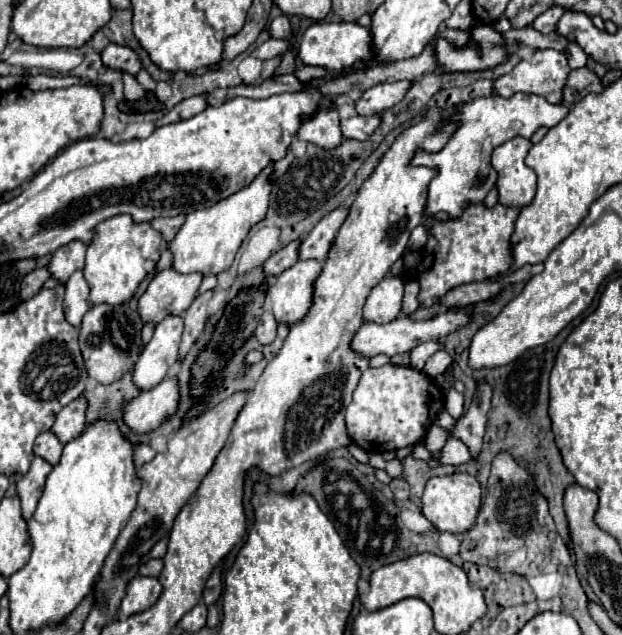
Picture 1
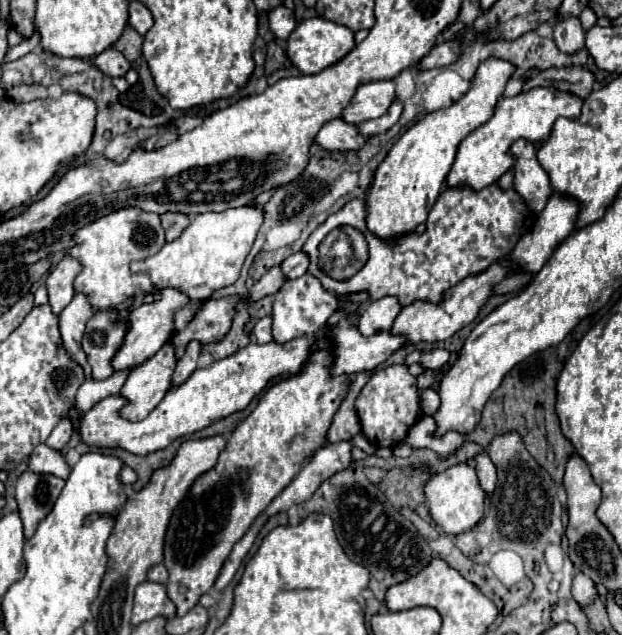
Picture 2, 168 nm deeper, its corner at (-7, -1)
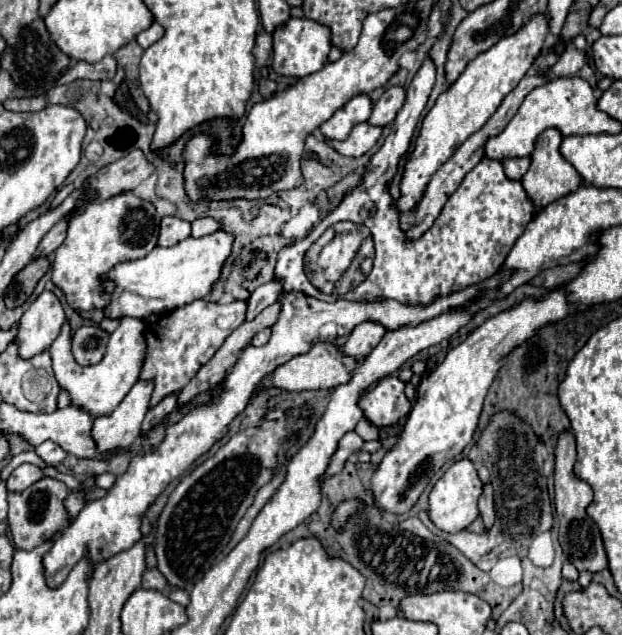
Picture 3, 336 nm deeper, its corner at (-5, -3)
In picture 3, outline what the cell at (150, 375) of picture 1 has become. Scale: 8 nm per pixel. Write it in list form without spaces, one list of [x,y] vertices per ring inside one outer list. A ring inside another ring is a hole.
[[[137,381],[115,411],[101,415],[93,423],[93,435],[101,439],[101,447],[125,447],[141,433],[143,417],[149,409],[153,381]]]

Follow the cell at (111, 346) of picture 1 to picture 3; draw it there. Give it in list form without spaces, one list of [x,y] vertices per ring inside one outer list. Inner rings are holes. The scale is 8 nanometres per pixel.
[[[83,325],[73,333],[73,357],[79,365],[97,365],[103,355],[109,341],[109,333],[103,331],[99,325]]]

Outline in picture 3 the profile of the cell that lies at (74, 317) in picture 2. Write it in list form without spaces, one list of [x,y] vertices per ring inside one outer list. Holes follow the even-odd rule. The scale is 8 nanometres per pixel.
[[[123,317],[121,325],[111,333],[107,355],[101,359],[101,363],[93,367],[81,367],[75,363],[73,353],[71,353],[71,335],[73,335],[71,325],[69,321],[63,323],[59,337],[49,347],[49,353],[53,359],[55,377],[61,383],[61,387],[69,391],[73,405],[89,407],[89,411],[93,411],[93,415],[99,417],[113,411],[113,407],[121,403],[121,399],[131,391],[133,383],[137,383],[141,375],[141,367],[147,355],[147,341],[143,333],[145,333],[145,323],[141,319]]]

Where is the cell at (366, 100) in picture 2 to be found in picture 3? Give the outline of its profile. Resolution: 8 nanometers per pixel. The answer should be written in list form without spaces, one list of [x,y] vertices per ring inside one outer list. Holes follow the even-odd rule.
[[[355,95],[351,101],[347,101],[329,121],[325,121],[319,129],[323,131],[325,137],[343,141],[349,137],[351,129],[357,123],[363,123],[371,117],[373,111],[373,101],[369,95]]]

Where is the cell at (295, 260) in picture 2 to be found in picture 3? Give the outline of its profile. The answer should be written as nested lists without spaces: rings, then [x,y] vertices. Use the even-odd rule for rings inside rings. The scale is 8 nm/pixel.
[[[271,279],[269,283],[257,287],[257,289],[253,291],[253,295],[249,297],[247,321],[255,319],[255,317],[265,309],[265,307],[277,303],[279,297],[281,297],[281,293],[283,293],[283,283],[281,283],[281,279]]]

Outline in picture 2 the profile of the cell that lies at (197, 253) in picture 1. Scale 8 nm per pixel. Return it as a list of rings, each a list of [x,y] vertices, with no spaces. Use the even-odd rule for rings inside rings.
[[[237,207],[223,213],[201,213],[183,231],[183,235],[149,257],[131,265],[135,273],[147,273],[153,291],[179,289],[189,299],[209,299],[213,291],[233,285],[239,277],[241,265],[249,255],[255,235],[263,223],[263,213],[259,207]]]

